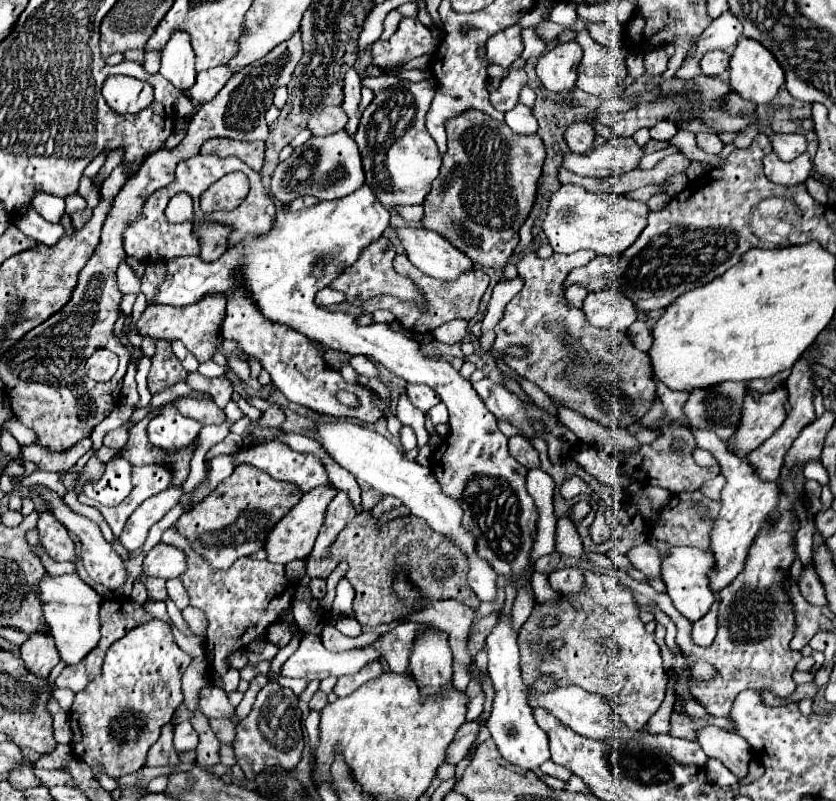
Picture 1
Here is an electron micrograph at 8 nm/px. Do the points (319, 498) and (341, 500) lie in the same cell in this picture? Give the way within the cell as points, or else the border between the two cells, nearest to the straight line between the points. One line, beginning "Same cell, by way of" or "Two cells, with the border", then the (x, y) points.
Two cells, with the border (311, 555), (318, 533), (321, 531), (322, 523), (325, 523), (327, 506), (329, 506), (330, 501), (333, 500), (338, 491)

